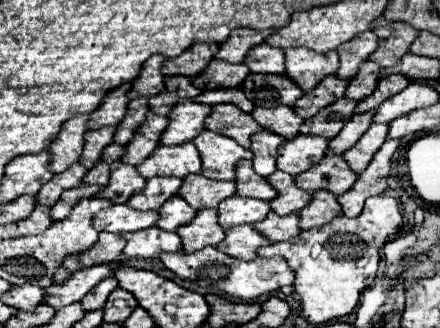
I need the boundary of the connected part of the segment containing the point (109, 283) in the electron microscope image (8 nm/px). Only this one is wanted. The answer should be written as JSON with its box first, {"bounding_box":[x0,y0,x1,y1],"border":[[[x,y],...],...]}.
{"bounding_box":[81,276,117,310],"border":[[[109,276],[105,280],[101,280],[89,294],[85,294],[85,298],[81,300],[83,310],[99,310],[105,306],[107,296],[117,288],[117,280],[115,276]]]}

